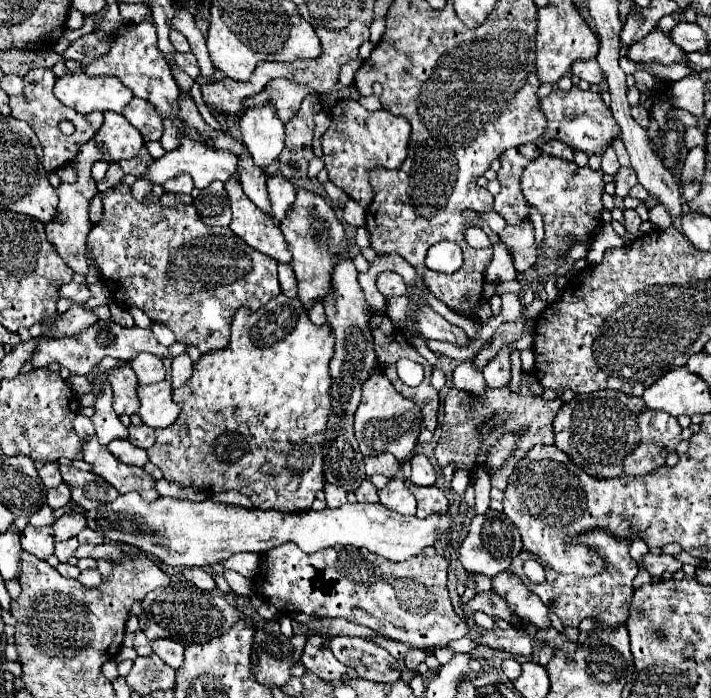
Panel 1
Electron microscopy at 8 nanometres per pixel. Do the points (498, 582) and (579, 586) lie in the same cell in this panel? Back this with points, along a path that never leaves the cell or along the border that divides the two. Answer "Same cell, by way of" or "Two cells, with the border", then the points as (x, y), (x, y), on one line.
Two cells, with the border (509, 570), (519, 577), (519, 580), (528, 587), (528, 591), (538, 595), (544, 602), (544, 605), (550, 608), (551, 612), (555, 613)

